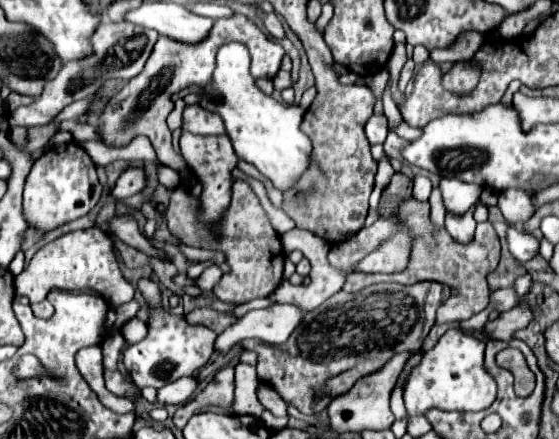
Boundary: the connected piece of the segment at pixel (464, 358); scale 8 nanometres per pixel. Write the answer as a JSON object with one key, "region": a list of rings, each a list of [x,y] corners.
{"region":[[[459,329],[447,331],[439,343],[423,353],[423,359],[407,377],[403,401],[407,415],[423,415],[427,409],[437,407],[445,411],[483,411],[494,401],[497,395],[497,385],[493,377],[485,371],[483,365],[485,341],[479,341],[473,335],[467,335]]]}

